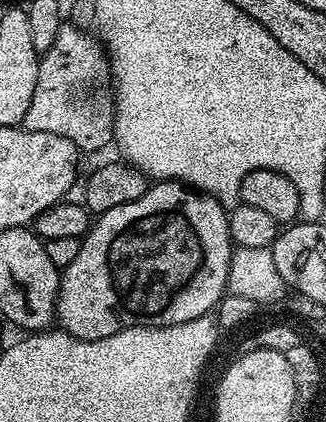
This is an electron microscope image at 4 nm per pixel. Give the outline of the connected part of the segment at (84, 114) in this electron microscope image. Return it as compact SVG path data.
M73 23L61 24L54 45L40 58L34 96L22 124L27 131L66 137L81 152L98 151L110 145L115 134L110 62L103 44L90 34Z

